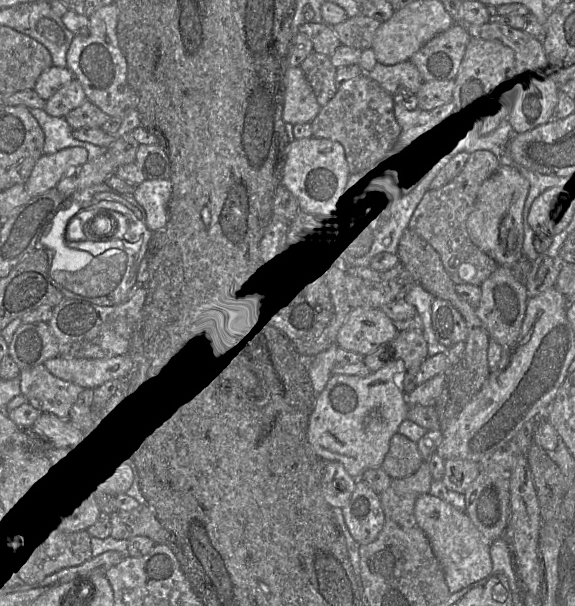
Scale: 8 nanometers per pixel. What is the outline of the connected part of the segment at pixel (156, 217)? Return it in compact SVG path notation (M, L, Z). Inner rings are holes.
M170 178L146 179L136 186L133 195L146 212L149 230L155 231L165 226L171 192Z

